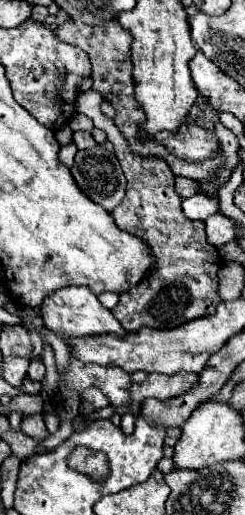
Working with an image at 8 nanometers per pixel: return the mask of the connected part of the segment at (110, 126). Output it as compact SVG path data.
M88 90L78 96L76 106L78 112L92 118L96 128L108 134L108 140L112 142L128 180L126 198L110 214L120 230L130 232L148 244L150 256L156 262L156 268L142 282L120 294L120 302L116 308L112 308L114 318L128 332L138 332L140 328L174 328L188 320L212 314L220 302L216 278L220 270L220 256L218 250L206 240L204 222L192 222L184 216L180 208L182 198L174 190L174 174L168 164L158 156L142 156L132 152L128 140L122 136L116 124L100 112L102 102L104 98L98 90Z

